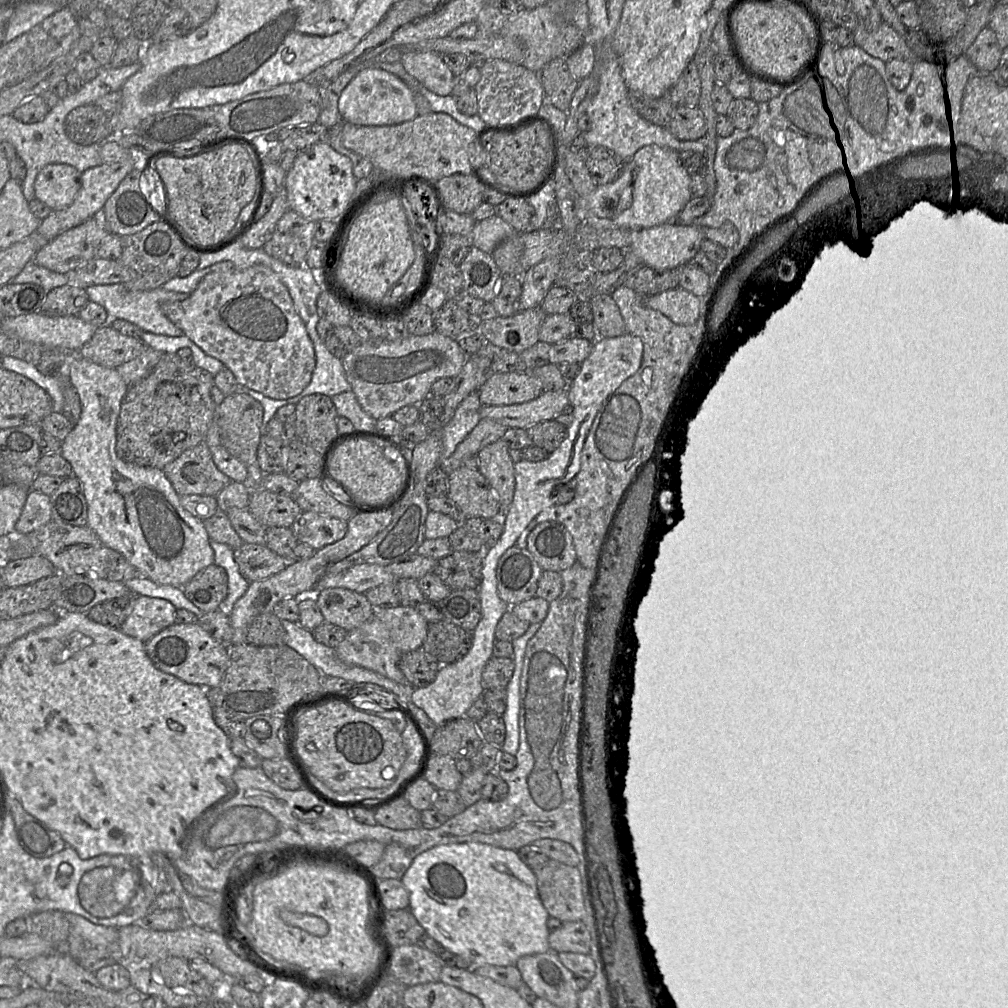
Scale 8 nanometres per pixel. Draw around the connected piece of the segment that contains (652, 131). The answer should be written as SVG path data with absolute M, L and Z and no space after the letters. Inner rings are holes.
M608 43L608 59L603 63L603 71L599 76L599 89L586 109L589 119L589 128L580 133L589 147L603 146L612 150L624 161L628 161L642 147L647 145L658 145L669 148L676 152L691 150L702 154L707 145L705 135L697 140L682 141L674 137L666 127L652 124L642 118L633 108L629 101L629 91L624 84L618 58Z

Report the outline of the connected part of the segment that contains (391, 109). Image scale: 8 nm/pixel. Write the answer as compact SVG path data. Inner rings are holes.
M376 68L360 71L349 82L339 97L338 112L344 122L358 126L398 125L418 115L413 90L397 76Z

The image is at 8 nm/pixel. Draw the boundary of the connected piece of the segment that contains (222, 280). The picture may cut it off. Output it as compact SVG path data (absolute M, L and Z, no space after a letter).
M255 264L247 268L233 267L232 269L228 269L226 271L211 272L201 279L196 289L189 294L187 299L175 302L164 302L162 304L162 312L173 324L183 331L184 335L191 339L207 355L218 359L227 368L229 368L239 385L260 392L266 397L284 400L300 394L311 381L312 374L316 366L316 356L313 342L308 335L303 320L295 310L287 287L271 268L263 264Z

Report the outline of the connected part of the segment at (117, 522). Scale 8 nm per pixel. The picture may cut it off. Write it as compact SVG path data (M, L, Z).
M75 355L69 362L71 384L75 387L82 412L79 421L62 441L61 455L71 464L88 505L87 526L108 548L123 555L140 576L158 585L185 586L200 570L214 563L214 551L203 520L193 516L180 503L180 495L162 469L127 463L116 453L116 430L122 401L129 386L116 368L101 366Z

